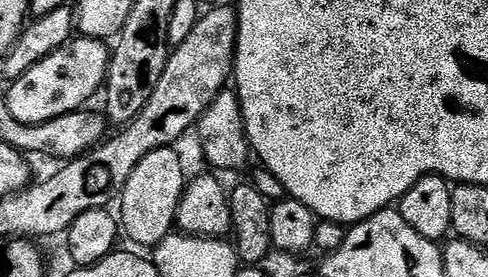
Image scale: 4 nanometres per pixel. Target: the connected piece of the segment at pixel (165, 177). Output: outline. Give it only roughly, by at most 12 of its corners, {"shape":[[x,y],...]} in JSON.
{"shape":[[171,146],[139,160],[119,194],[122,234],[169,238],[186,189]]}

